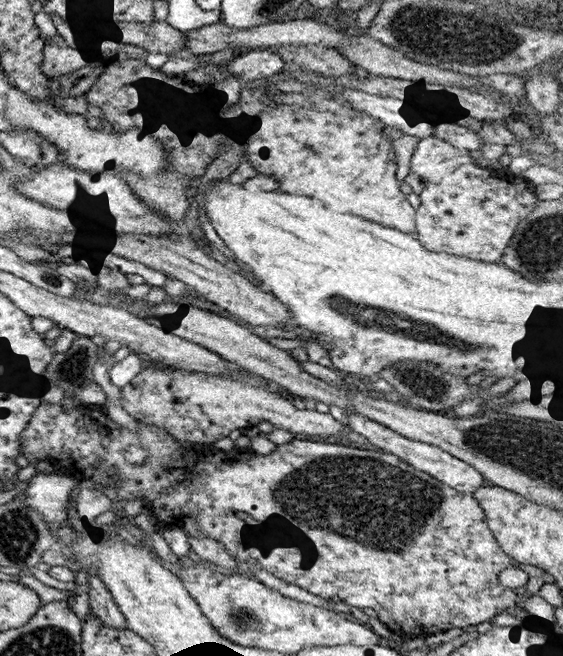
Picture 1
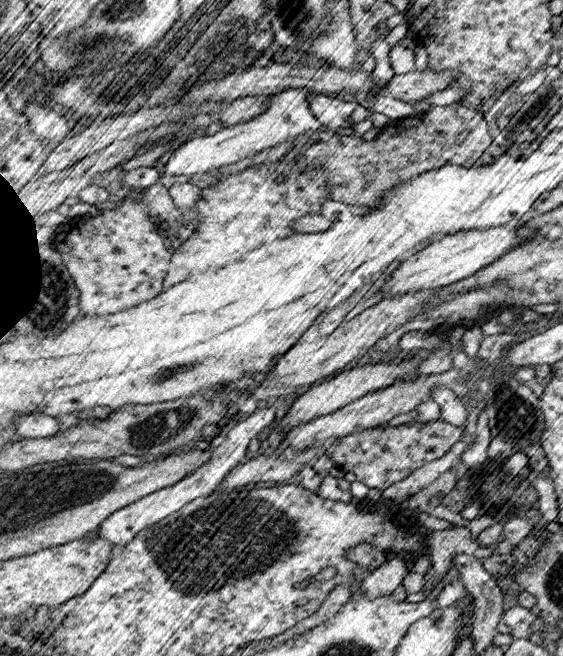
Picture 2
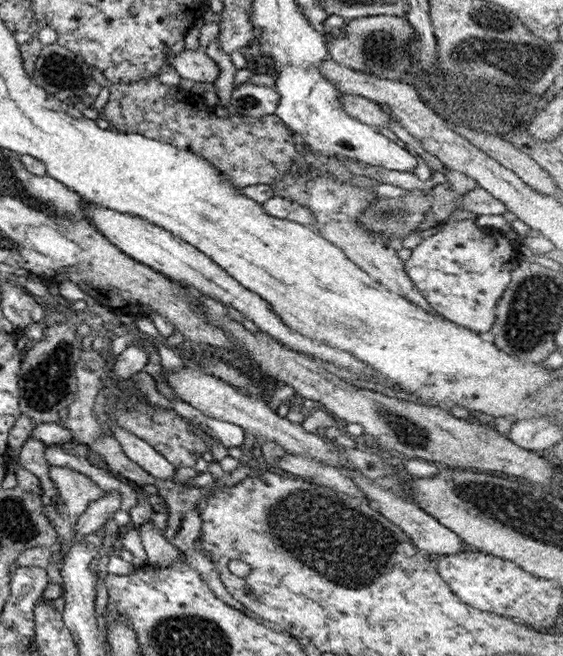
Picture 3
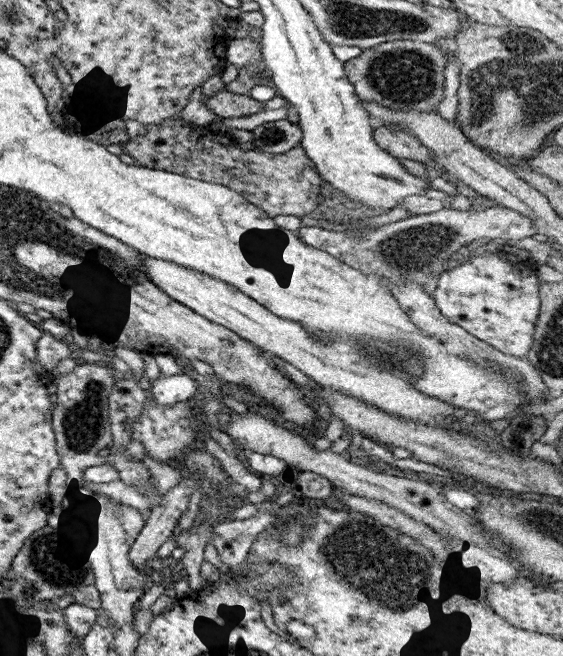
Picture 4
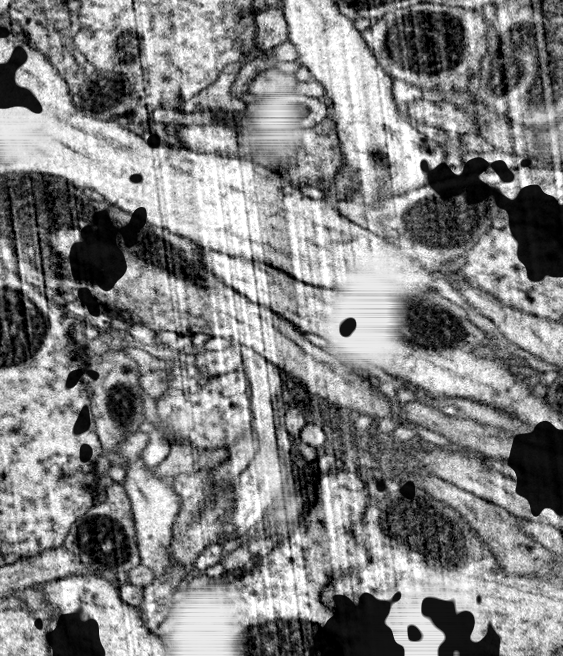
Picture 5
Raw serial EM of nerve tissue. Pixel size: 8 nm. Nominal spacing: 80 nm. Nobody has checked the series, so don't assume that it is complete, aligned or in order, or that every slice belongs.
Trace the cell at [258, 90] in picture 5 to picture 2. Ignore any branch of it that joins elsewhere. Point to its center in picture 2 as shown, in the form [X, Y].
[413, 88]

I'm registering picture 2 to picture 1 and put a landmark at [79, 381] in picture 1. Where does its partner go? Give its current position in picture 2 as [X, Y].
[506, 425]

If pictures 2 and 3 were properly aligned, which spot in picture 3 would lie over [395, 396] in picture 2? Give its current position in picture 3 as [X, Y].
[170, 373]

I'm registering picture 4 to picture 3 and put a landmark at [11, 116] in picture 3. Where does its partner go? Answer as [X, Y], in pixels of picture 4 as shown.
[36, 158]

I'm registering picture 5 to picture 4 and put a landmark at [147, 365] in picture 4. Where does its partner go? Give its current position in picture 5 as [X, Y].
[184, 344]

